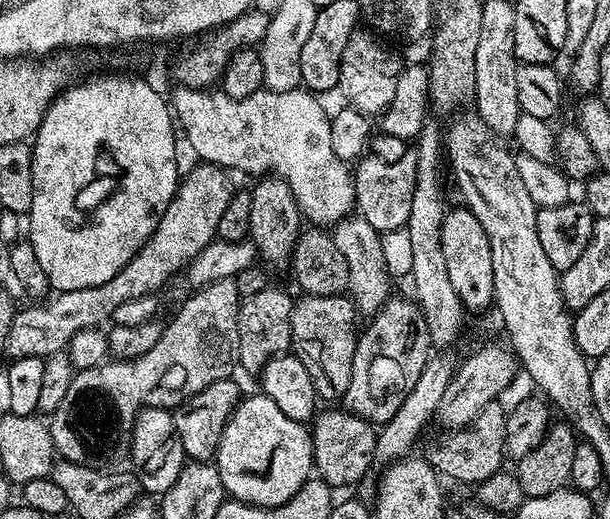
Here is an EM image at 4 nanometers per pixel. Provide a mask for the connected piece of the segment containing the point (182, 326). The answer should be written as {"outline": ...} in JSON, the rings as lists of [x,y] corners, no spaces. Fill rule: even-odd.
{"outline":[[[221,280],[220,282],[212,282],[205,286],[199,287],[195,296],[190,296],[182,304],[182,309],[175,314],[162,329],[160,338],[152,346],[152,350],[148,350],[148,354],[137,356],[131,360],[111,359],[100,366],[92,366],[83,372],[75,371],[72,378],[72,386],[68,386],[68,394],[64,394],[64,402],[60,402],[60,406],[49,417],[50,433],[52,434],[52,442],[54,443],[54,451],[63,460],[70,460],[72,463],[88,464],[93,466],[101,465],[101,460],[106,460],[109,456],[114,456],[118,451],[125,449],[131,442],[131,432],[133,430],[134,418],[142,408],[154,407],[173,410],[179,404],[183,404],[188,397],[194,395],[195,392],[204,390],[204,386],[212,386],[212,382],[220,382],[221,380],[231,379],[233,368],[238,364],[238,306],[240,297],[238,295],[238,285],[234,280]]]}

